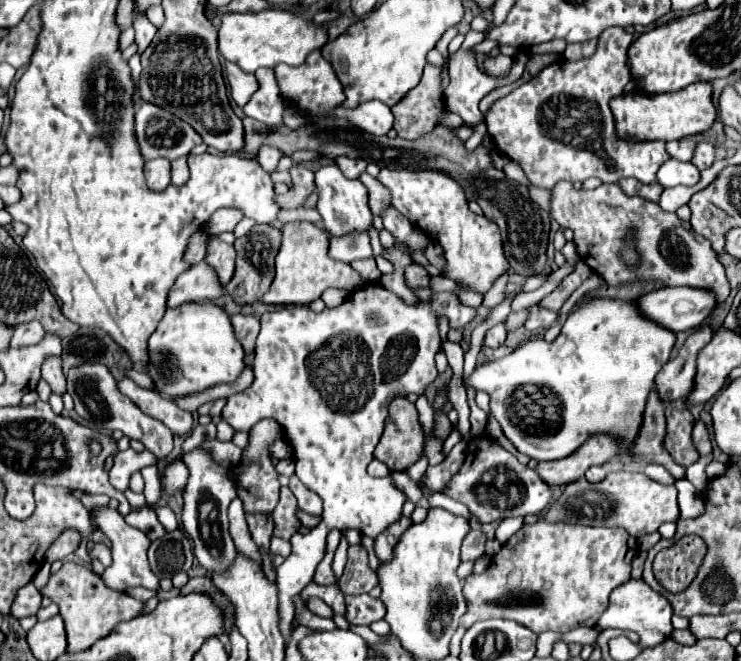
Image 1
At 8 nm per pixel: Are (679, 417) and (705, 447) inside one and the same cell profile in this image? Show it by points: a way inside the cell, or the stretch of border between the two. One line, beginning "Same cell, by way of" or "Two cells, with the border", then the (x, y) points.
Two cells, with the border (696, 422), (693, 428), (692, 437), (695, 448), (699, 451), (700, 456)

